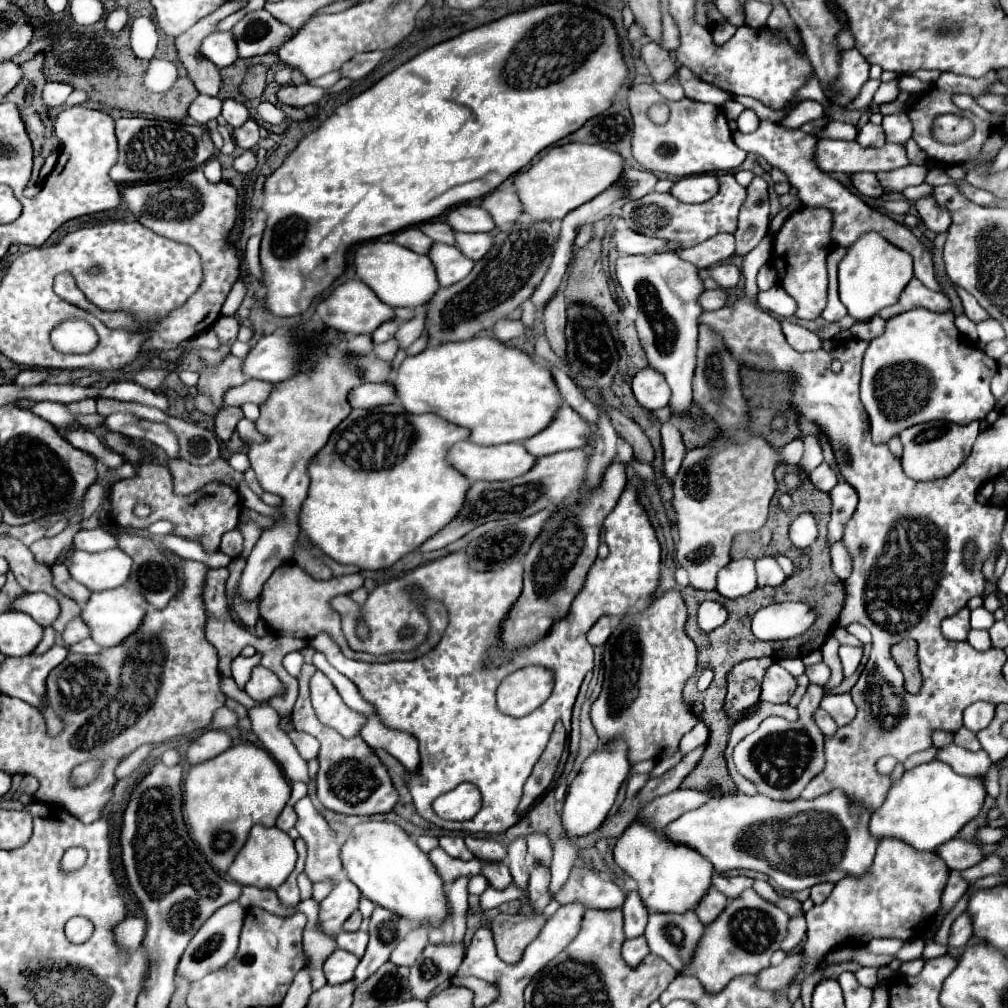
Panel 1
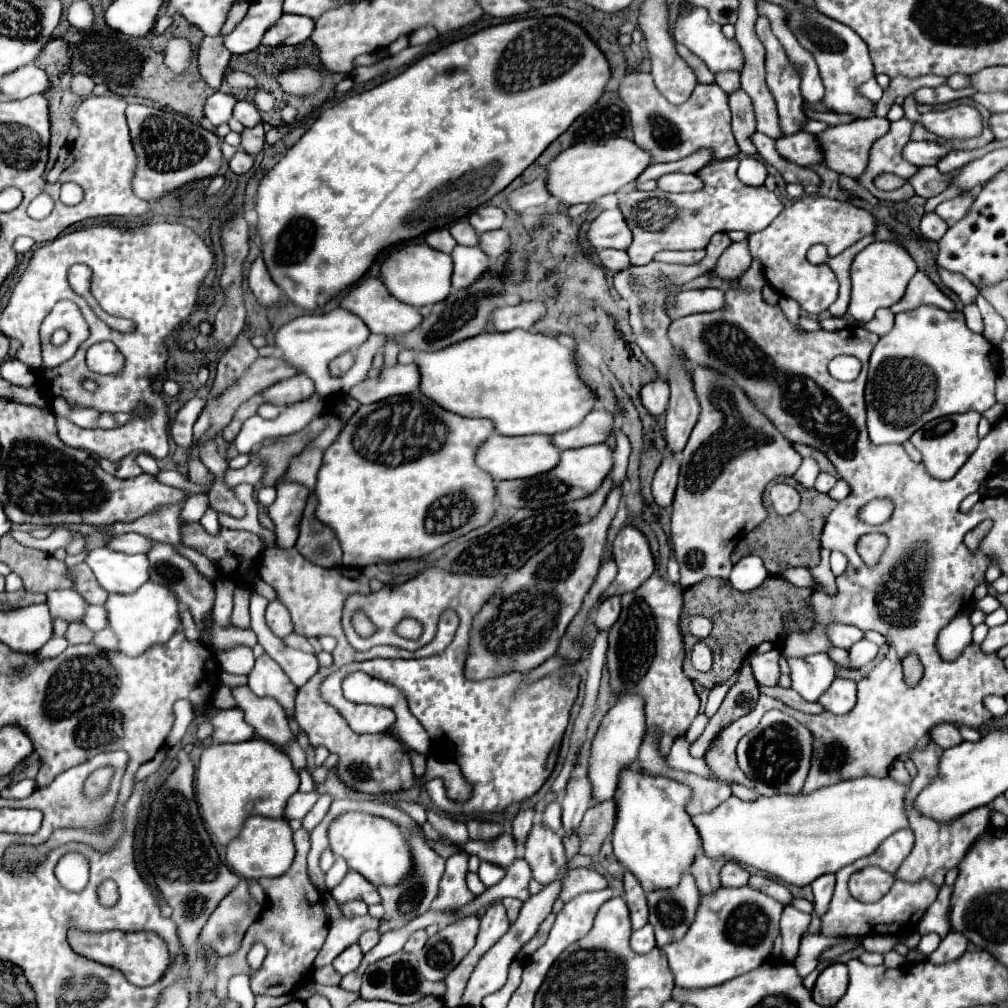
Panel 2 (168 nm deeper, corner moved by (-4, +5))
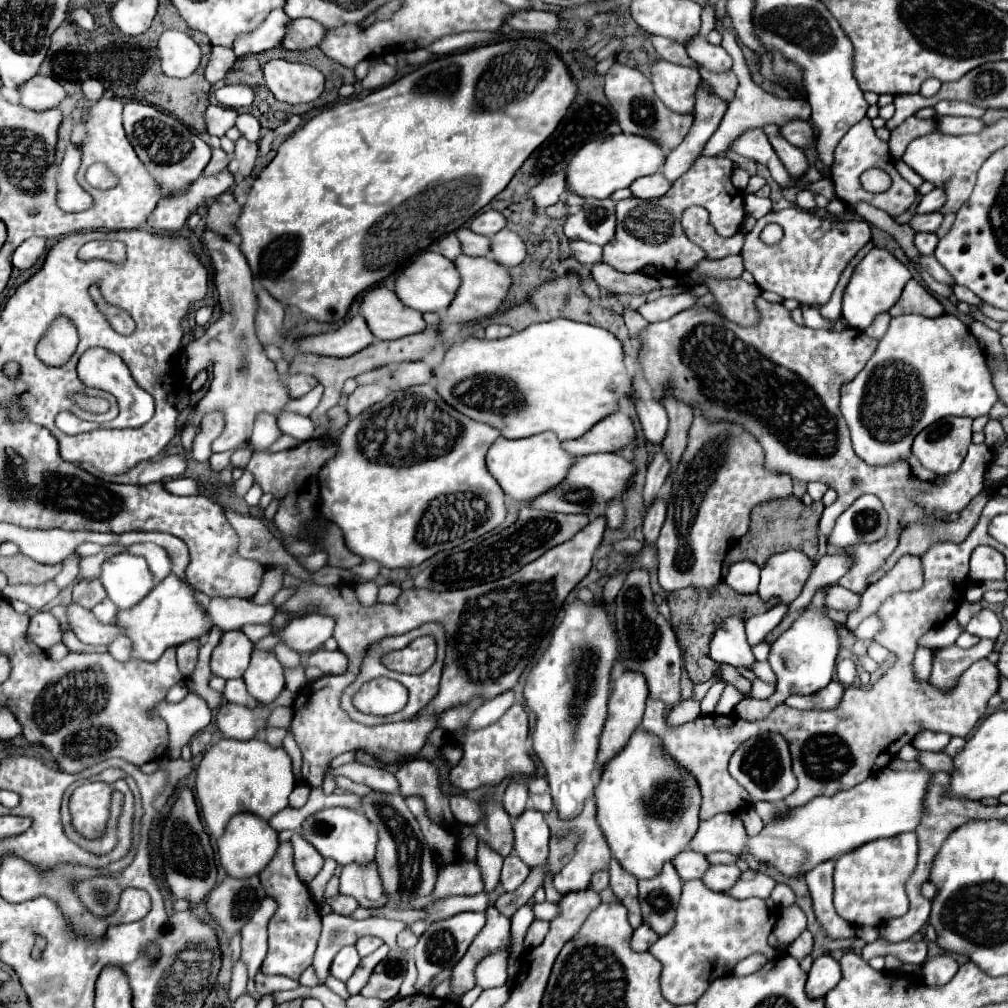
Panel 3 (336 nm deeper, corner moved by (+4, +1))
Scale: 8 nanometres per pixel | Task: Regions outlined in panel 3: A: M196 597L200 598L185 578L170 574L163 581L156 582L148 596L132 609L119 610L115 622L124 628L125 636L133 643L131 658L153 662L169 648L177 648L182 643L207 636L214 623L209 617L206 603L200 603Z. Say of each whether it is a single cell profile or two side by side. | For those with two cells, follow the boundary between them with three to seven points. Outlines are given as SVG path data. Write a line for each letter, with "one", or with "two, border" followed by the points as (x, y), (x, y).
A: one

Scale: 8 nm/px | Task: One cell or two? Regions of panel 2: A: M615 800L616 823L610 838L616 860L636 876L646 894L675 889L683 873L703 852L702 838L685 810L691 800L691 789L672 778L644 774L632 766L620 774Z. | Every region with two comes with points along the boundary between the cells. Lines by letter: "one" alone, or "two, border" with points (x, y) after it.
A: one

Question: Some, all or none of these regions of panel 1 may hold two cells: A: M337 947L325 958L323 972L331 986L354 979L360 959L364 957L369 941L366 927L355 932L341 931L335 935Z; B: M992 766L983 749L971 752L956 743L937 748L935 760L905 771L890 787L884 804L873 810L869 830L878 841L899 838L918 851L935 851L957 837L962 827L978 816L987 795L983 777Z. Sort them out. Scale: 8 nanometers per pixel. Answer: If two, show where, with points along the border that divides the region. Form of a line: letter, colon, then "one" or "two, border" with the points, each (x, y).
A: two, border (336, 947), (351, 951), (360, 958)
B: two, border (936, 759), (945, 761), (958, 773), (982, 777)

